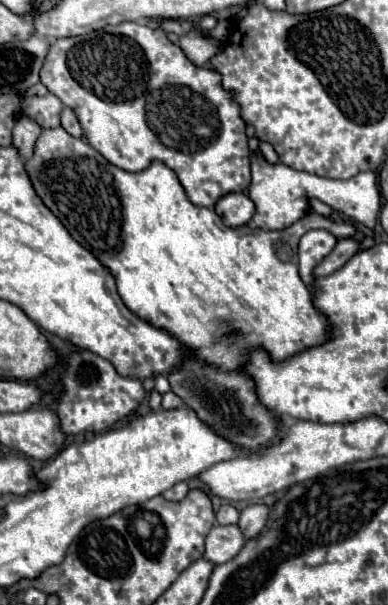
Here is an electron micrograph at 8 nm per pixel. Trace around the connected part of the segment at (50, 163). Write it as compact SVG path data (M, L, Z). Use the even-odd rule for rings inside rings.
M52 128L52 130L42 130L40 138L36 140L36 148L34 148L34 156L30 160L26 160L24 164L26 172L28 172L28 178L36 190L36 194L42 198L42 202L50 208L50 212L66 226L66 230L70 232L70 236L80 242L82 246L88 246L90 252L114 274L116 278L116 284L118 284L118 294L122 298L122 302L140 318L152 322L154 326L158 328L164 328L168 330L170 334L174 334L186 348L192 350L194 358L188 358L184 362L182 368L174 370L170 376L168 376L168 382L170 382L170 388L172 392L176 392L184 404L188 408L192 408L200 420L204 420L210 428L214 428L216 434L220 434L222 438L228 438L232 440L234 444L242 446L246 454L252 454L252 452L258 452L266 446L270 446L272 442L278 440L276 432L278 432L278 418L274 418L260 402L258 402L258 396L256 396L256 390L254 390L254 382L244 378L240 372L238 372L238 364L244 364L246 360L246 354L248 350L256 344L260 344L264 350L268 350L268 354L272 356L272 360L284 360L300 350L306 350L310 346L316 346L316 344L322 344L326 338L328 338L328 320L314 308L312 300L310 300L310 292L308 288L304 286L302 278L298 276L298 240L302 238L302 234L306 234L308 230L312 228L328 228L336 238L352 238L356 234L356 228L352 224L344 224L344 222L334 222L330 218L324 218L320 214L314 214L314 212L308 212L302 220L298 220L296 224L284 228L284 230L278 230L278 232L270 232L270 230L260 230L260 228L248 228L248 226L240 226L240 228L228 228L224 226L222 218L210 210L210 208L200 208L200 206L194 206L182 184L178 182L176 174L166 168L166 164L154 160L146 170L142 172L126 172L122 168L116 168L114 164L110 164L100 152L96 152L88 142L84 140L78 140L74 136L70 136L64 128Z

